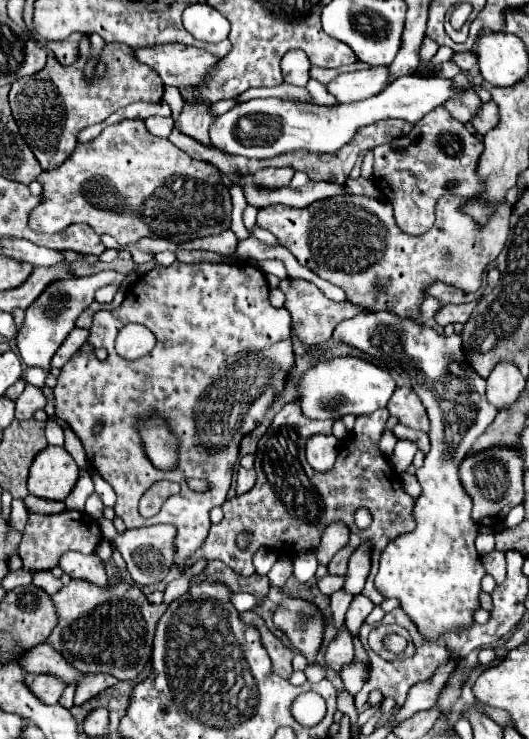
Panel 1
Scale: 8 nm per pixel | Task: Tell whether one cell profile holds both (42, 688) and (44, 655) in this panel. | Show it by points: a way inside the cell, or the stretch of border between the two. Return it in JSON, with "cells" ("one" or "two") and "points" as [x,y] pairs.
{"cells":"two","points":[[26,673],[52,674],[56,677],[61,678],[61,680],[64,680],[68,685]]}

